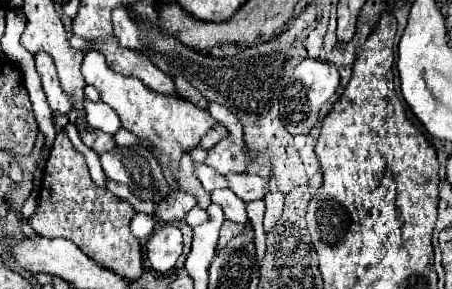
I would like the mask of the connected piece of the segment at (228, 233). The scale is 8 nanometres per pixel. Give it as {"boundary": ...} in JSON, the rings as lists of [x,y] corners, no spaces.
{"boundary":[[[224,221],[224,225],[222,225],[222,229],[220,229],[220,239],[218,239],[218,247],[216,247],[216,255],[228,245],[228,241],[230,239],[234,239],[234,237],[238,237],[238,235],[242,235],[242,231],[244,233],[250,233],[252,231],[252,225],[248,223],[248,225],[238,225],[238,223],[232,223],[232,221]]]}

